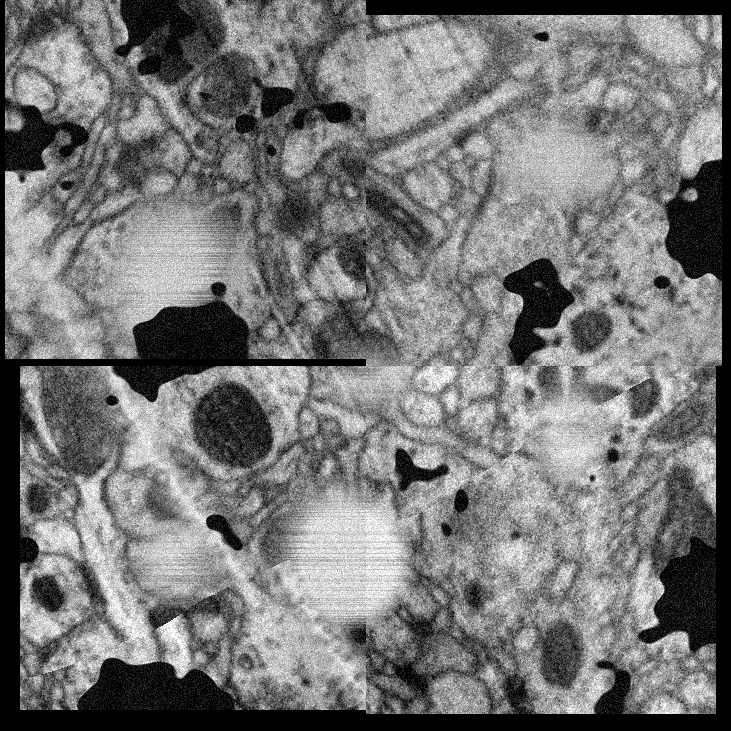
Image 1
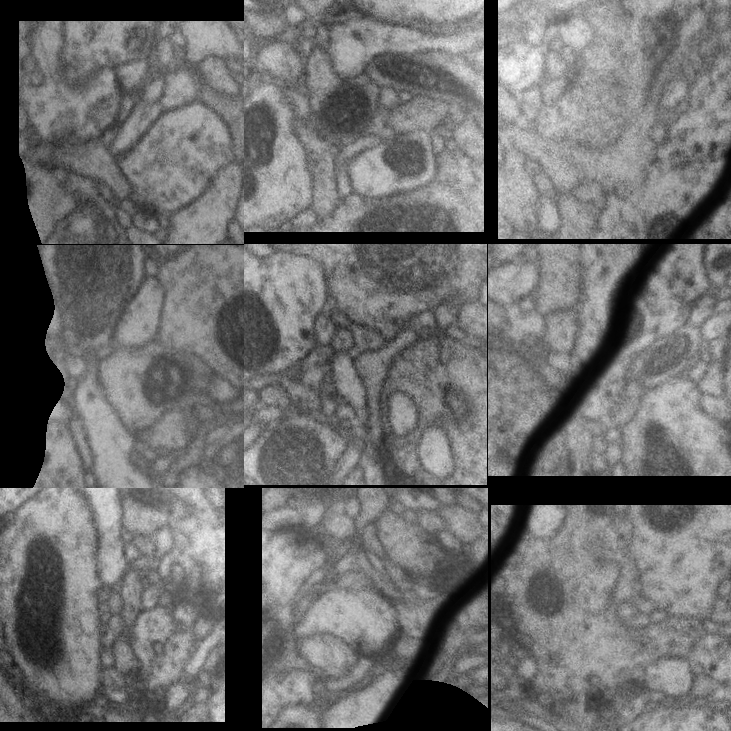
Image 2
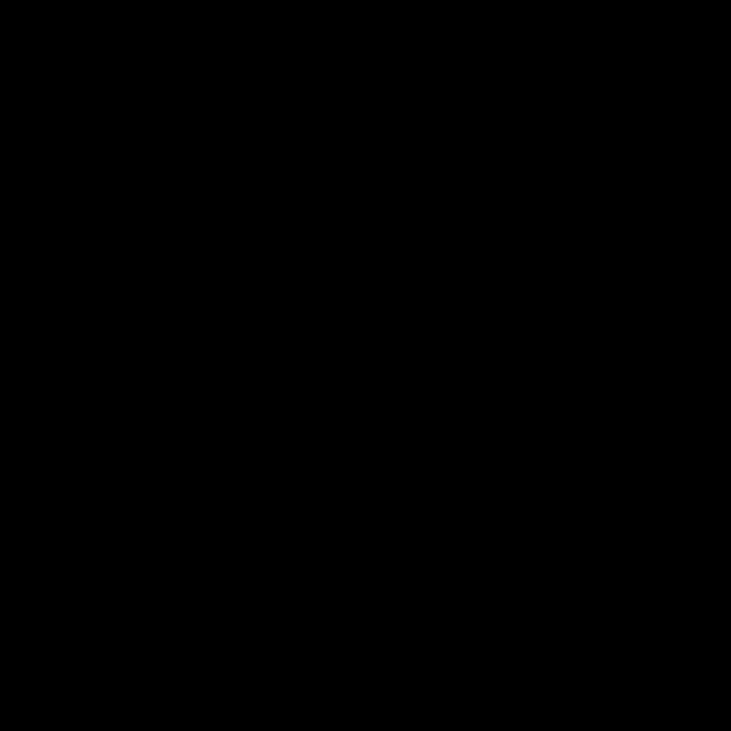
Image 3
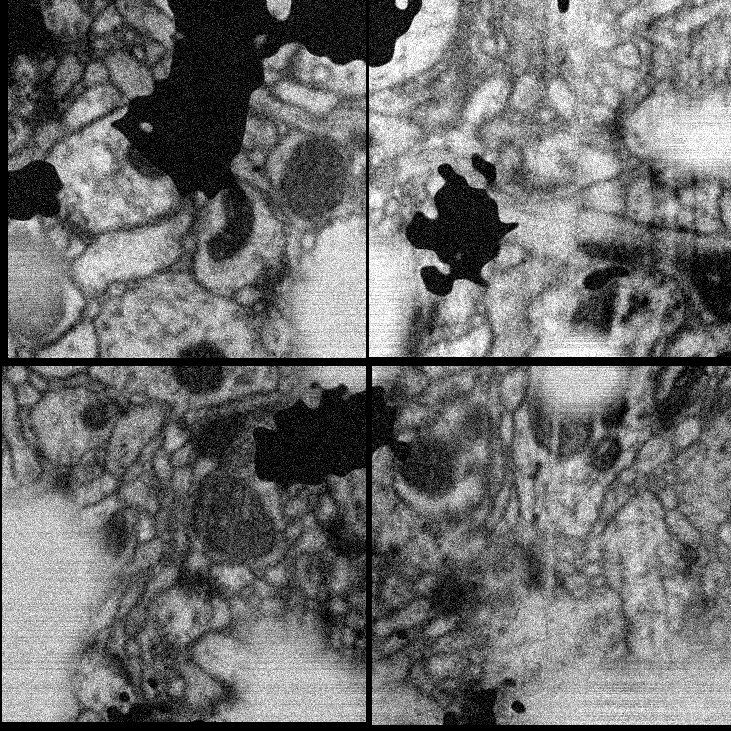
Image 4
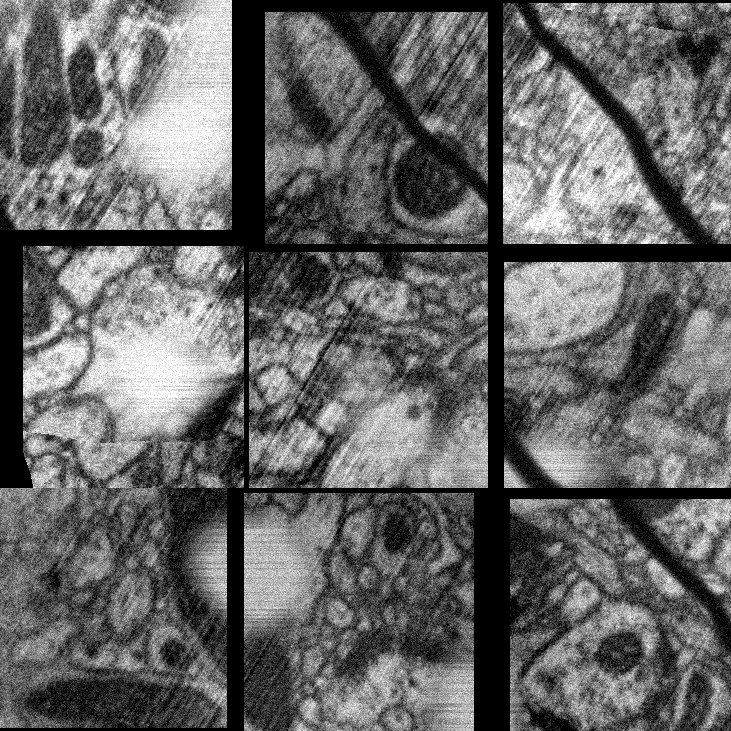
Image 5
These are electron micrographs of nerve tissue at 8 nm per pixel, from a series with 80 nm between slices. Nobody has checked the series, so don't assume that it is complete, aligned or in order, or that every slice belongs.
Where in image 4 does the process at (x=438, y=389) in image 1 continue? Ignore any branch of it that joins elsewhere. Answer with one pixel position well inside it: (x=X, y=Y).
(x=452, y=352)

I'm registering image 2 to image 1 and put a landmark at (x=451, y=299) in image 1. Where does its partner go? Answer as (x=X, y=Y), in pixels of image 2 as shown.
(x=525, y=181)

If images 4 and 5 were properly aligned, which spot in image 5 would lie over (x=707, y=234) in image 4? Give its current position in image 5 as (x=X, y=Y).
(x=136, y=676)

